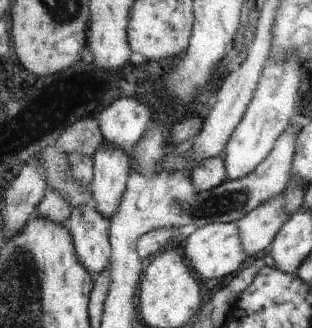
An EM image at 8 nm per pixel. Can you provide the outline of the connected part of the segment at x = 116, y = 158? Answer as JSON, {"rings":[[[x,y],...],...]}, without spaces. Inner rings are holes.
{"rings":[[[104,141],[94,156],[94,179],[90,185],[95,209],[103,217],[111,219],[119,211],[130,175],[130,155],[122,147]]]}

